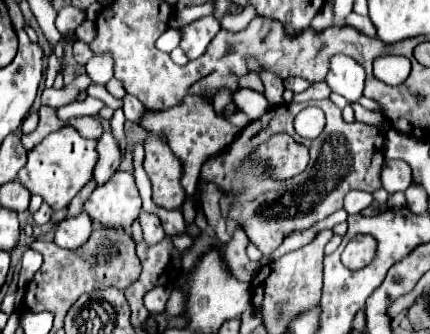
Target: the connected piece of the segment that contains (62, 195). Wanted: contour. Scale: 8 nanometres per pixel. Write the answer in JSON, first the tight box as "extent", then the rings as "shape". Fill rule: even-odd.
{"extent":[18,126,98,212],"shape":[[[62,126],[60,130],[48,134],[48,138],[40,142],[40,146],[34,146],[28,152],[28,162],[18,172],[18,180],[32,194],[40,194],[54,212],[64,210],[70,204],[70,200],[84,188],[84,184],[92,180],[92,170],[98,160],[96,142],[98,140],[80,138],[80,134],[72,130],[72,126]]]}

